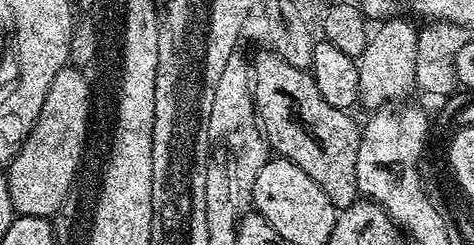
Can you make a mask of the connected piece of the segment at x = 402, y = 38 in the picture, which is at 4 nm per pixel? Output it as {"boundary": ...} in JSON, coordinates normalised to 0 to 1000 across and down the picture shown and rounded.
{"boundary":[[[846,65],[806,86],[776,151],[770,204],[755,241],[755,367],[764,437],[797,449],[835,420],[878,355],[880,171],[884,122]]]}

